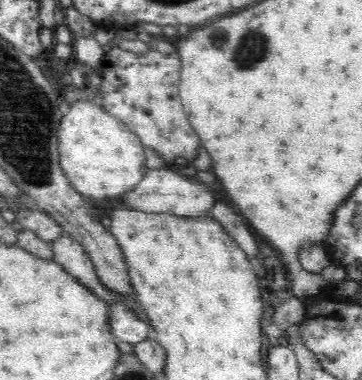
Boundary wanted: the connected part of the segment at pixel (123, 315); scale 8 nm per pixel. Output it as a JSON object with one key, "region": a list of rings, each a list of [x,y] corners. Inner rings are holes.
{"region":[[[112,303],[109,308],[110,329],[117,341],[135,345],[148,339],[151,328],[148,322],[144,323],[122,303]]]}

